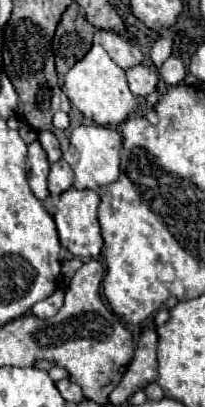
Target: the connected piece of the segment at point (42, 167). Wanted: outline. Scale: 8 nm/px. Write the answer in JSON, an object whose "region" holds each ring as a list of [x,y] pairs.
{"region":[[[34,140],[32,144],[28,144],[28,160],[26,160],[26,166],[28,166],[28,182],[30,182],[30,188],[32,188],[34,196],[42,202],[48,196],[46,180],[48,180],[50,162],[48,162],[46,152],[42,150],[42,146],[40,146],[38,140]]]}

